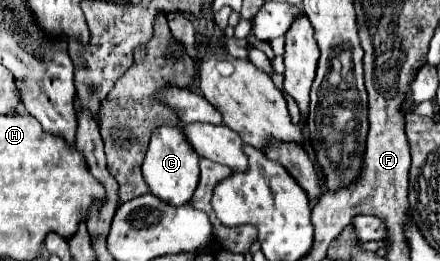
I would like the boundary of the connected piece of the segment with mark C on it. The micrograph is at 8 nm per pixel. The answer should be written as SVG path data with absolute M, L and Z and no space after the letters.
M161 125L151 135L149 151L143 163L143 177L151 189L153 195L171 201L171 205L183 205L193 197L193 191L199 183L199 155L191 145L187 145L187 137L183 137L183 129Z

